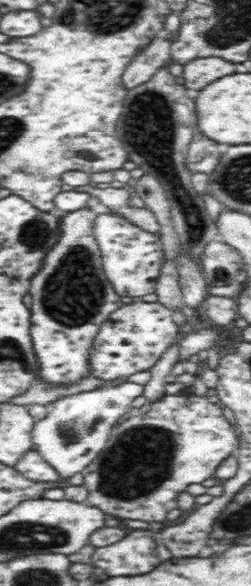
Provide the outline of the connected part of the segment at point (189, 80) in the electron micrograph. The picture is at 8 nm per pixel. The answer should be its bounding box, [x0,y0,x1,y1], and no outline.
[183,57,235,94]

